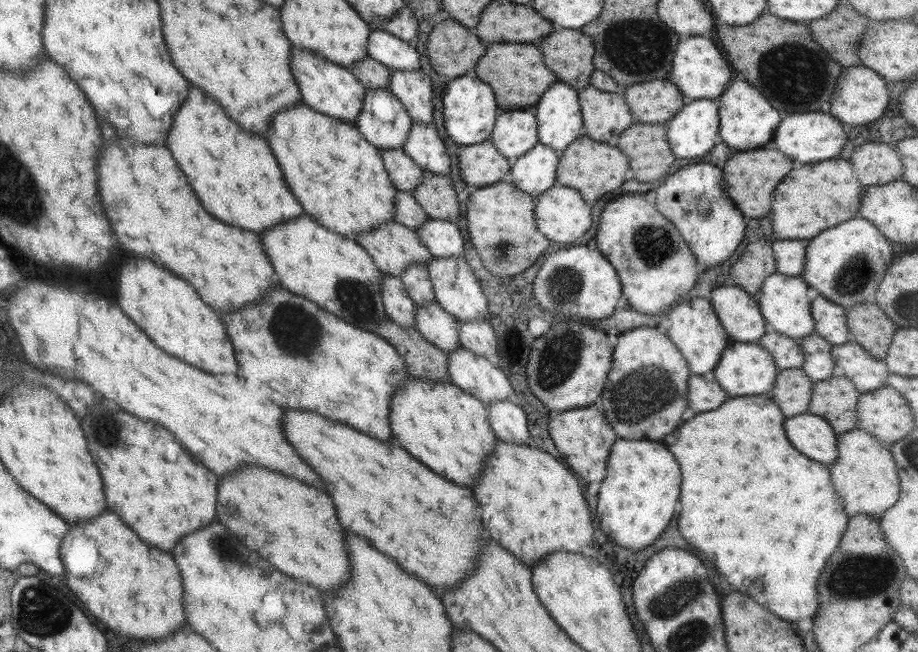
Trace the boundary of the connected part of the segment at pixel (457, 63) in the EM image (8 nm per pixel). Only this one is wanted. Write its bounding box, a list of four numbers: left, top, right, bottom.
[427,19,485,80]

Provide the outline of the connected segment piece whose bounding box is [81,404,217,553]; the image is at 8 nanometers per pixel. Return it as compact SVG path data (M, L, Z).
M97 404L91 412L87 412L85 418L81 418L81 430L87 440L87 450L99 468L109 512L117 514L123 524L133 530L147 546L153 546L163 553L170 552L177 538L183 538L185 534L213 522L217 478L199 462L195 462L167 430L155 426L153 422L141 422L121 412L117 406L105 408L103 404Z

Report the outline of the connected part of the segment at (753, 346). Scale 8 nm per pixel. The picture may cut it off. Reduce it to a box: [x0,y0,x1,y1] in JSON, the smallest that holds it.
[711,342,778,397]

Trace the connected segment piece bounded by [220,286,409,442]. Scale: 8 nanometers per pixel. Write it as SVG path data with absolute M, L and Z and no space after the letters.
M275 286L257 306L245 306L245 310L227 316L221 314L220 319L239 366L237 378L243 378L249 392L257 392L268 400L267 386L255 386L255 382L247 382L247 378L267 384L277 382L289 394L303 394L283 396L285 408L309 410L327 420L351 426L375 440L389 442L389 402L393 390L399 388L409 374L402 358L385 339L367 330L357 330L349 322L343 324L341 318L333 318L280 286Z

